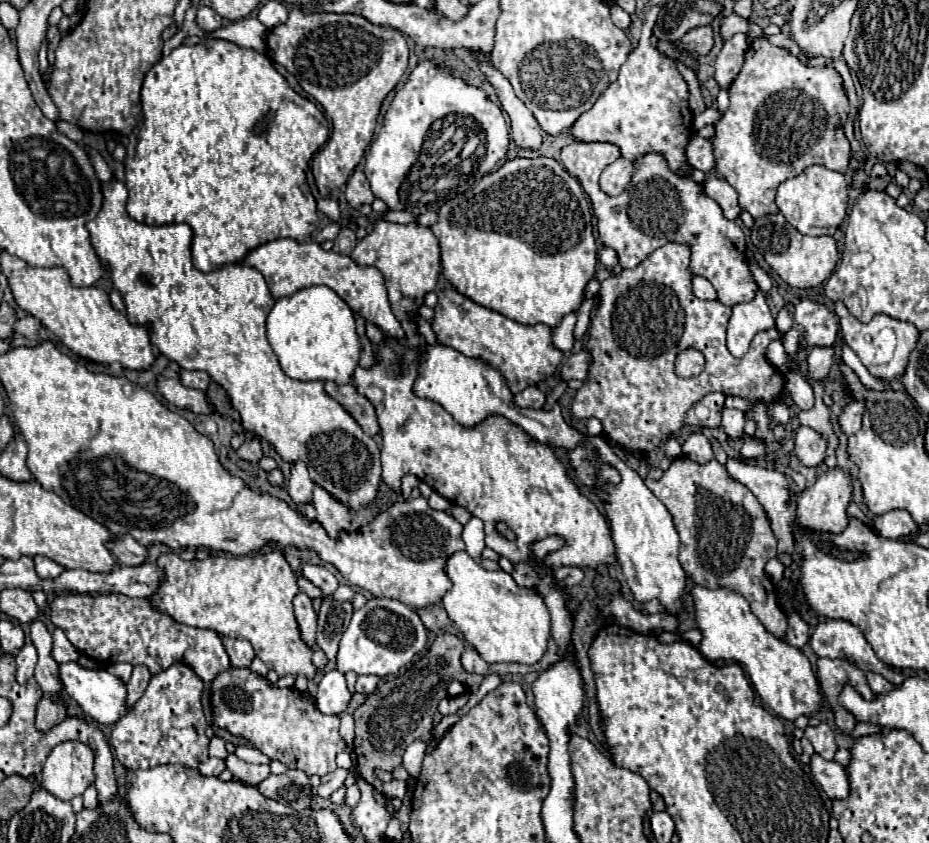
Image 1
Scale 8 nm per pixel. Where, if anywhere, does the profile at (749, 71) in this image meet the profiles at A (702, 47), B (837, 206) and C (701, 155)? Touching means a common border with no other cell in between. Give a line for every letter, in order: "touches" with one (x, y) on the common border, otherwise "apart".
A: apart
B: touches (800, 173)
C: touches (713, 156)

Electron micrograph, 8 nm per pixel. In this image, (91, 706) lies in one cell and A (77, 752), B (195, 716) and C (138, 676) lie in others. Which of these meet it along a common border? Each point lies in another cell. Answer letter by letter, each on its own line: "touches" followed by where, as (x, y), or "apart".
A: apart
B: touches (124, 715)
C: touches (126, 696)

